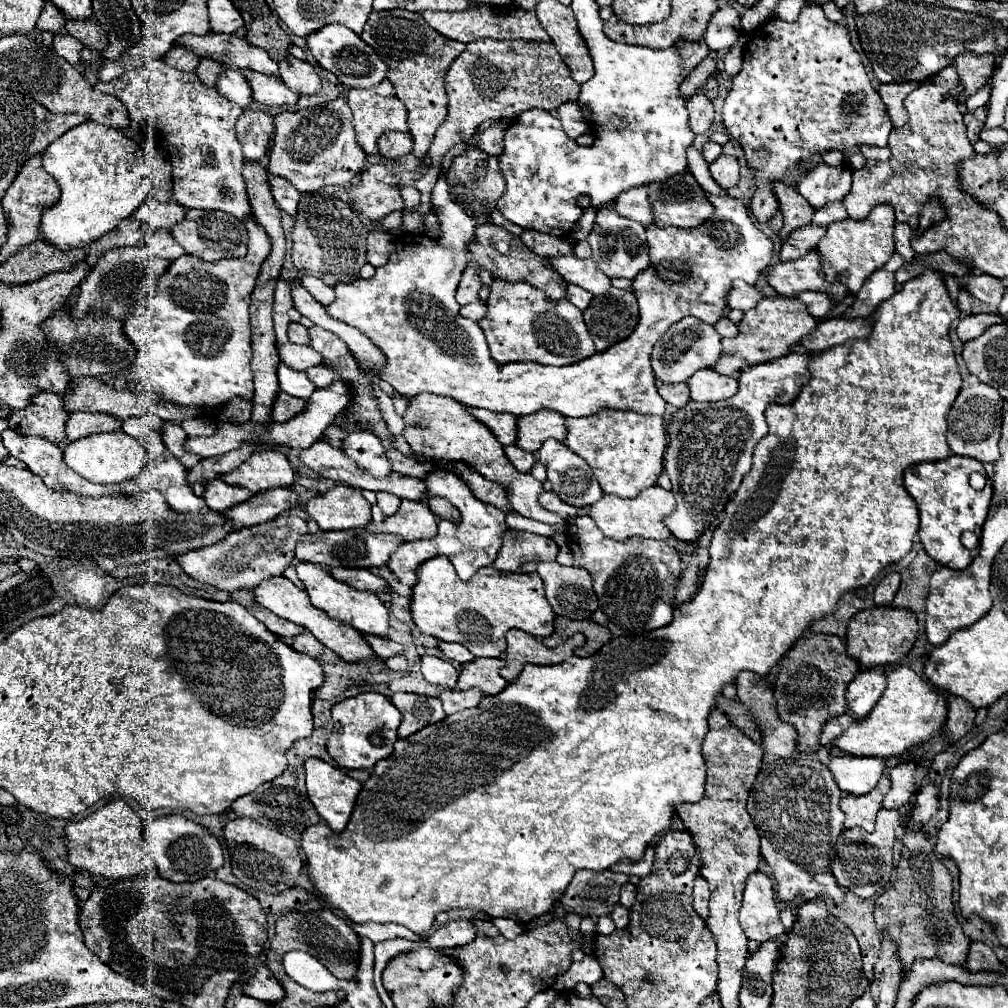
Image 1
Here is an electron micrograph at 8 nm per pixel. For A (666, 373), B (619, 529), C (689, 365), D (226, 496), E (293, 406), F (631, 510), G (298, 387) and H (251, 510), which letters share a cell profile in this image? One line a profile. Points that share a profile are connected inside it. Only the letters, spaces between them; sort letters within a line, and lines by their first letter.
A C
B F
D
E
G
H

